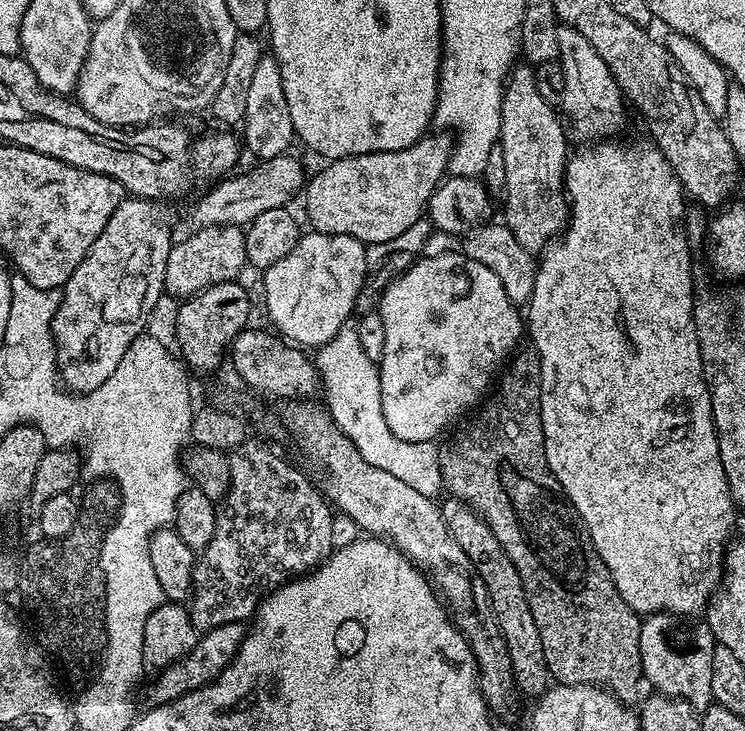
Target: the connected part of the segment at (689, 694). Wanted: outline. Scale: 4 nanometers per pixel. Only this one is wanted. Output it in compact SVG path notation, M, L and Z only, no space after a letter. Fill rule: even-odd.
M653 612L640 622L640 657L643 679L653 684L661 696L673 696L690 702L690 706L703 714L712 707L714 682L714 650L716 639L710 626L700 618L689 618L675 612Z

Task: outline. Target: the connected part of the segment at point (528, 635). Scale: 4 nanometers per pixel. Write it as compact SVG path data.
M448 498L445 501L440 513L454 542L458 542L462 550L466 550L466 558L470 558L473 572L482 578L486 586L486 594L490 598L496 621L502 630L502 638L506 642L506 650L510 650L514 682L525 697L539 698L548 691L550 677L546 654L542 654L542 638L538 634L538 625L534 623L534 614L530 614L530 602L526 598L522 578L518 578L514 562L510 562L506 550L502 550L502 542L494 538L484 519L470 505L463 504L460 500Z

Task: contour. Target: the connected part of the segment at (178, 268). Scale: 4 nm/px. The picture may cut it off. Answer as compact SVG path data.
M235 224L222 226L206 226L189 231L185 240L177 239L170 250L170 258L166 262L166 278L164 287L167 295L187 298L196 296L202 290L214 286L218 282L239 281L240 271L246 268L246 242L244 228Z

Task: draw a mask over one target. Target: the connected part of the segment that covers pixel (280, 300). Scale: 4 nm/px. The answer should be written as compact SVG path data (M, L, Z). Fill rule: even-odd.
M308 230L286 258L263 269L264 308L273 326L288 339L285 341L316 350L349 323L348 316L353 315L355 299L370 271L365 249L353 236L327 236Z

